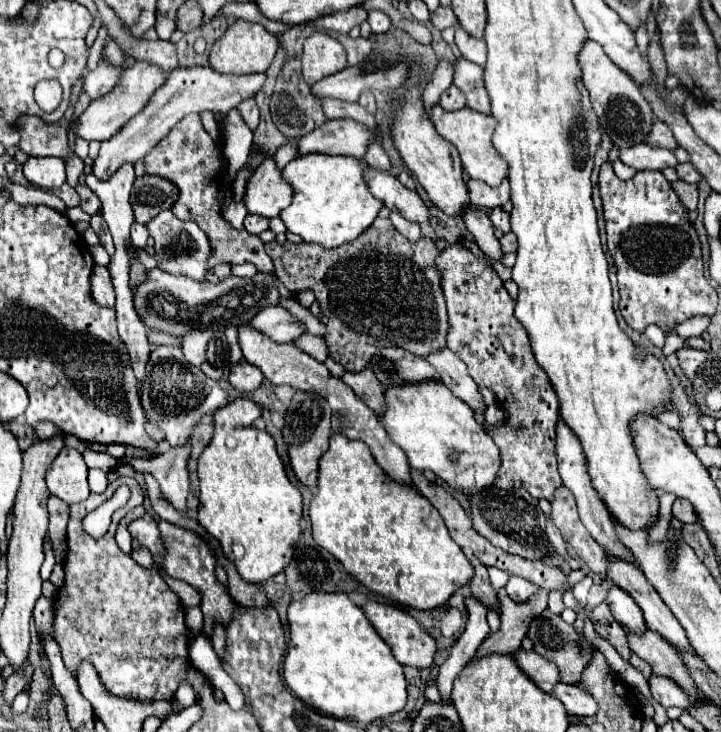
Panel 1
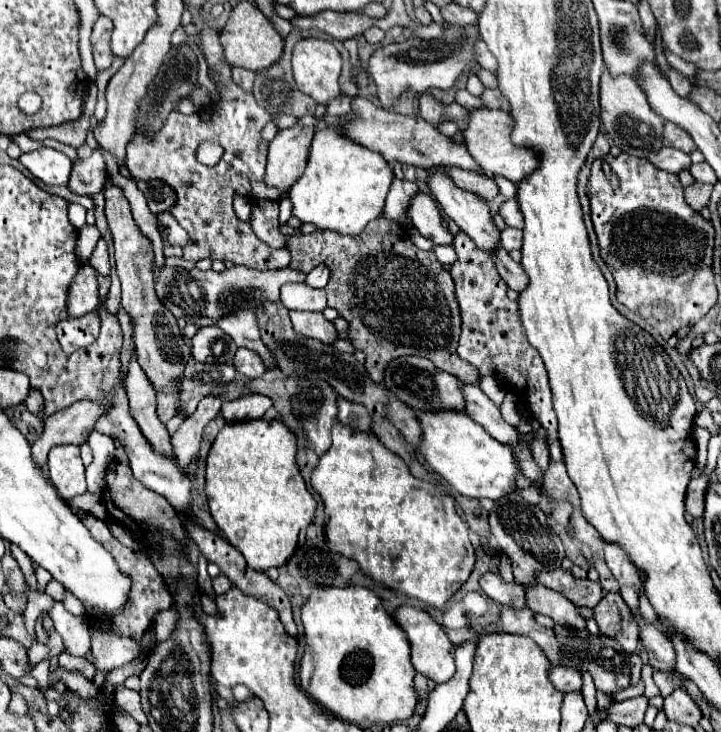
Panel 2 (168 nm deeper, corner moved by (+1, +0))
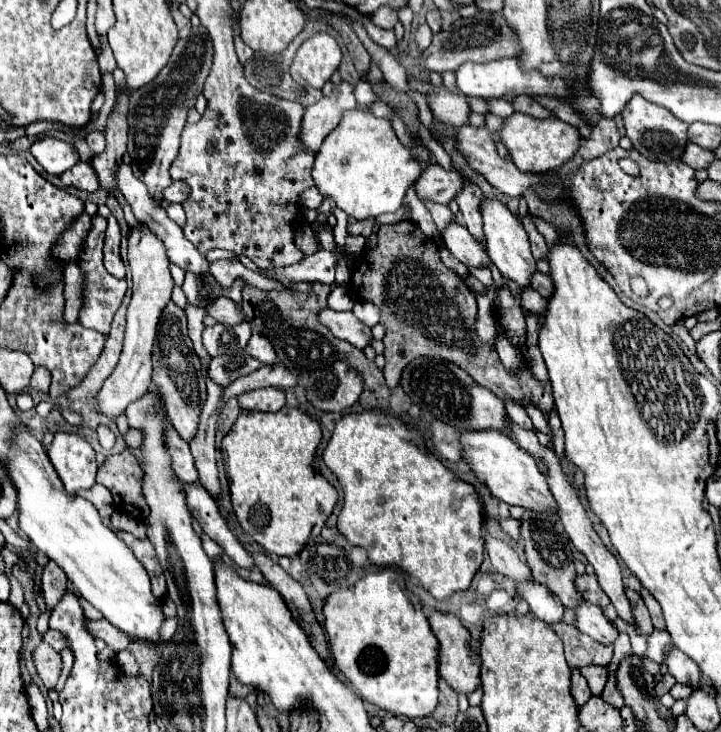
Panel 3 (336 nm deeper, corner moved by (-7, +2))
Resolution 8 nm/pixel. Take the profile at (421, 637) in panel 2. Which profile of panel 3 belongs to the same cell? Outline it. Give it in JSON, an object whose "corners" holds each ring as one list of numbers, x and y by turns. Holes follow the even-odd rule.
{"corners":[[431,613,429,615,429,625,433,629,433,633,437,635,439,641,439,649,437,649,437,661,439,661,439,675,455,689,461,693,469,693,479,685,479,655,475,649,475,643,469,635,469,631,463,627,463,623,449,613]]}

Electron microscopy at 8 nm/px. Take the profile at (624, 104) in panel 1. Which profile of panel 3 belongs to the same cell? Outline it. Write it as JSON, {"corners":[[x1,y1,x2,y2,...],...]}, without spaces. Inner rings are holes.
{"corners":[[639,93,631,97,631,101,625,105,625,109,621,111,621,119,627,131,627,137,633,143,633,149,637,149,641,155,645,155,647,159,657,159,657,161,667,161,667,159,679,159,681,151,687,145,687,123,683,123,681,119,677,119,669,109,659,107,651,101,647,101,645,97,641,97]]}

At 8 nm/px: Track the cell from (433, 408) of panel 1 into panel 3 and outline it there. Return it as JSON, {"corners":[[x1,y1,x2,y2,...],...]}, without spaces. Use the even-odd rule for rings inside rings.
{"corners":[[461,431,461,449,463,459,469,467,469,471,483,479,483,483,489,487,491,495,497,499,509,503,509,505,521,505,531,511,549,511,555,513,555,501,547,487,547,475,541,473,539,465,533,461,531,455,521,451,505,433,501,431]]}

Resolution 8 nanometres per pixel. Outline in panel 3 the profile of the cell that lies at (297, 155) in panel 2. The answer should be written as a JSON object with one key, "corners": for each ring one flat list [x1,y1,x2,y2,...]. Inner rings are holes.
{"corners":[[341,83,333,87,331,97,323,97,319,103,305,109,301,129,299,129,299,147,303,151,317,153,323,139,337,127,345,111,357,109,353,87]]}

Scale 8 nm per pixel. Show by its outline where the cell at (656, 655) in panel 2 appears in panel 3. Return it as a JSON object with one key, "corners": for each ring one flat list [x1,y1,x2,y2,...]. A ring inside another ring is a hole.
{"corners":[[677,647,669,649,669,653,665,657,665,663,667,663,667,671,677,679,677,683,691,685,693,689,699,685,701,671,699,671,697,663,693,663,693,659,689,659]]}

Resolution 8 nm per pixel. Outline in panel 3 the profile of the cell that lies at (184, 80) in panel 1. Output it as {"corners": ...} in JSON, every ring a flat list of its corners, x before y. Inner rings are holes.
{"corners":[[79,161,75,167,65,171,65,175,61,175,61,181,69,187,89,191,89,193,95,193,99,189,97,173,93,171,91,163,87,163,87,161]]}

